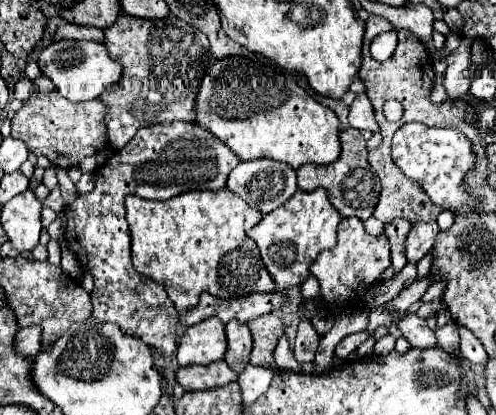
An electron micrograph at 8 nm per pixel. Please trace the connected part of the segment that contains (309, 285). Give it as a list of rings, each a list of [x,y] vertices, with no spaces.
[[[313,275],[301,285],[301,293],[303,293],[305,299],[315,299],[315,297],[319,297],[319,283],[317,283],[317,279],[315,279]]]

